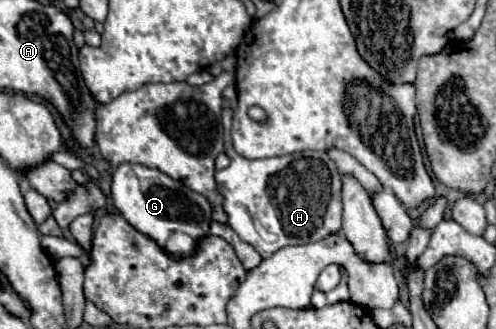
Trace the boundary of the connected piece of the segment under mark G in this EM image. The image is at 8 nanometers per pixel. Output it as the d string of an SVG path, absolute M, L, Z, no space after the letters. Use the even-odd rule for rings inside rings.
M141 164L117 166L111 184L111 198L121 216L129 224L133 224L133 228L137 228L141 234L149 236L161 246L165 246L167 238L175 230L185 230L195 240L201 240L209 232L209 222L211 222L209 202L201 194L181 184L179 180L173 180L155 168L147 168Z

